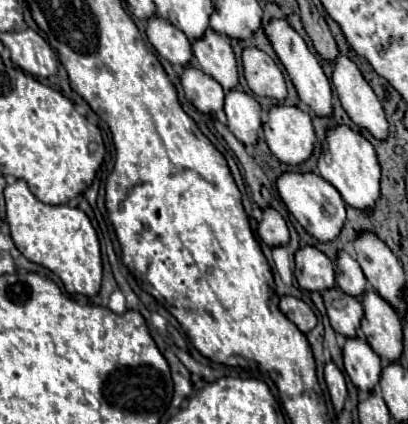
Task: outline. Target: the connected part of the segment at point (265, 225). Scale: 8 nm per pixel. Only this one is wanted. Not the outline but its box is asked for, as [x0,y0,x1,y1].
[257,207,289,247]

